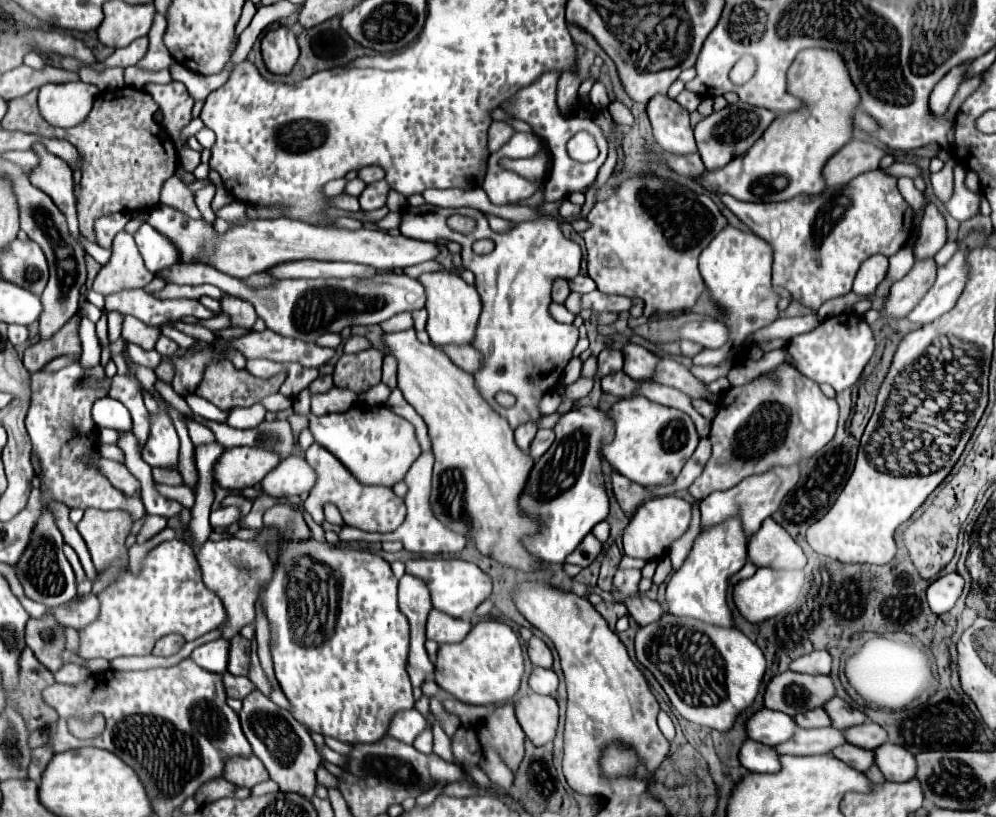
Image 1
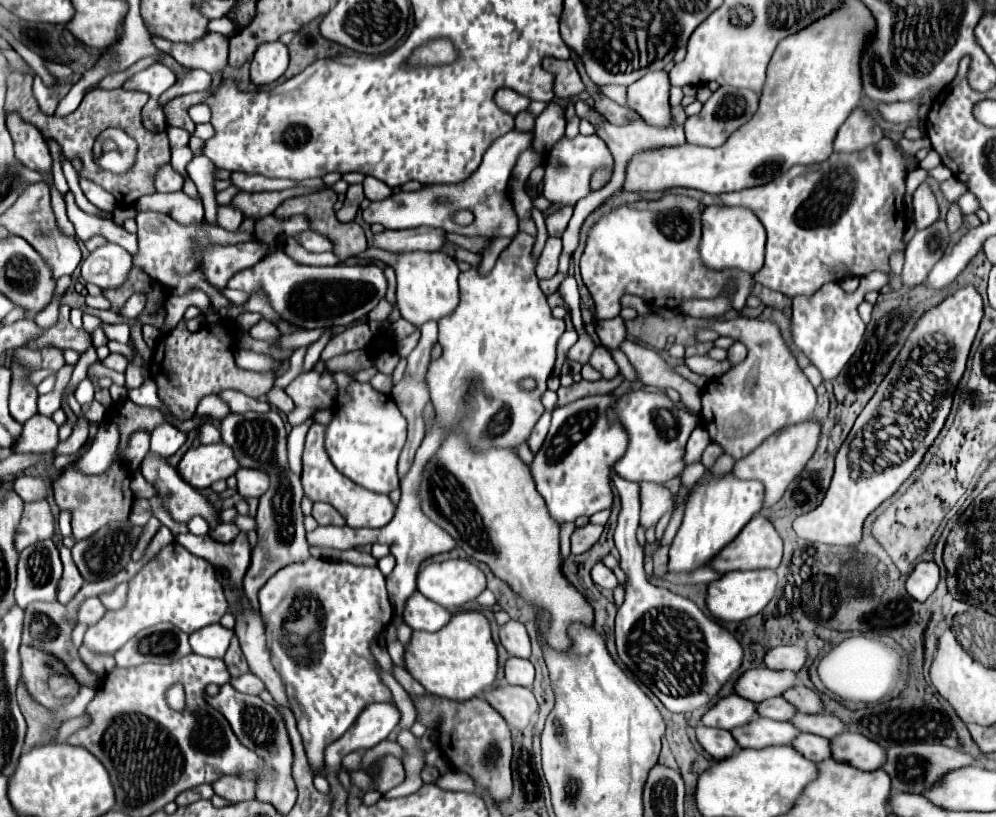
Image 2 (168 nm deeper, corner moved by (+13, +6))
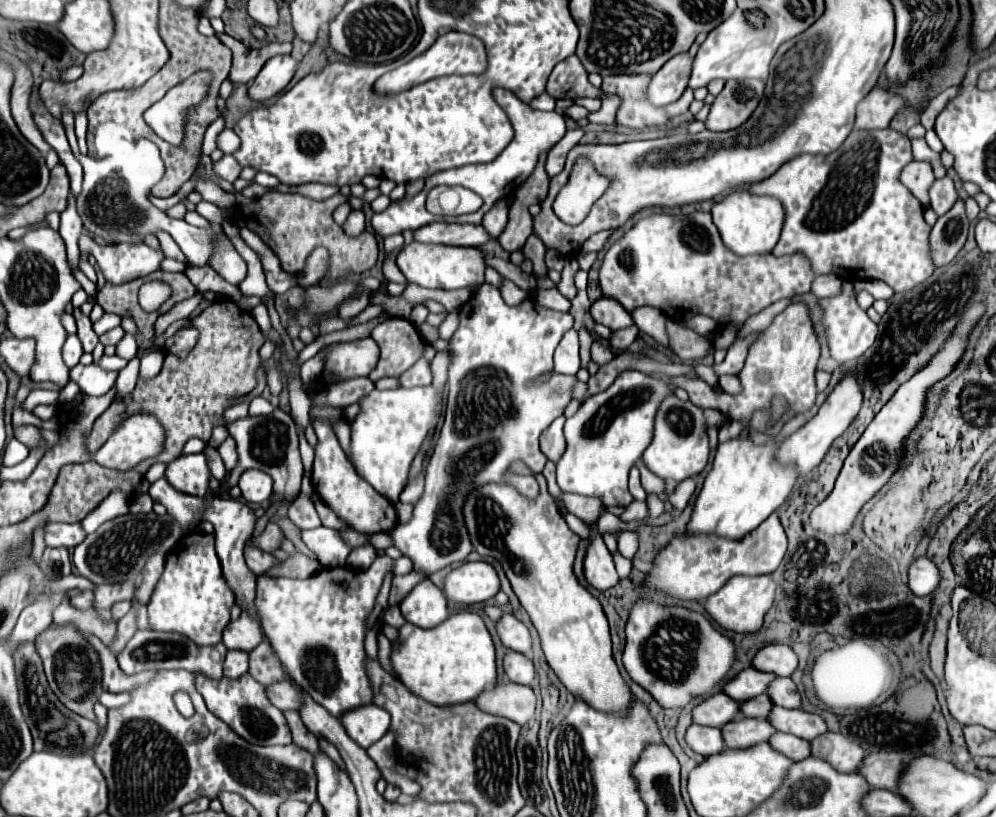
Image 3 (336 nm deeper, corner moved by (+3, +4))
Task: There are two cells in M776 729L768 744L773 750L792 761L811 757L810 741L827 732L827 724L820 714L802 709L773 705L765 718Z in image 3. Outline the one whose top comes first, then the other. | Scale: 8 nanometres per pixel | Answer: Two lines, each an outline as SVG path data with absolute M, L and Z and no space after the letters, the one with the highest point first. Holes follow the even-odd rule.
M773 705L765 718L777 732L785 732L806 741L827 732L827 724L820 714L802 709L789 709Z
M776 731L776 733L770 735L768 744L773 750L784 754L792 761L805 760L805 758L811 757L810 741L785 732Z

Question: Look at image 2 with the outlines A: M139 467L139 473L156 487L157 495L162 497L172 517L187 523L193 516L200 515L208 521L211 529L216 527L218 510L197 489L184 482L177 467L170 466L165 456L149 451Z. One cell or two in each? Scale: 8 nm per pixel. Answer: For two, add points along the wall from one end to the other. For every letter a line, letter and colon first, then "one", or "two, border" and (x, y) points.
A: one

